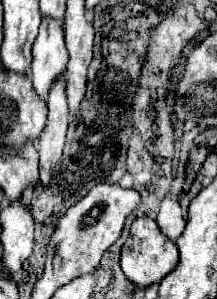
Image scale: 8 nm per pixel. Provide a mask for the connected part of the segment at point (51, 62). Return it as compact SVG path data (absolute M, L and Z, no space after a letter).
M42 18L40 32L32 46L32 82L40 96L46 96L54 78L66 72L68 52L64 46L62 22Z

